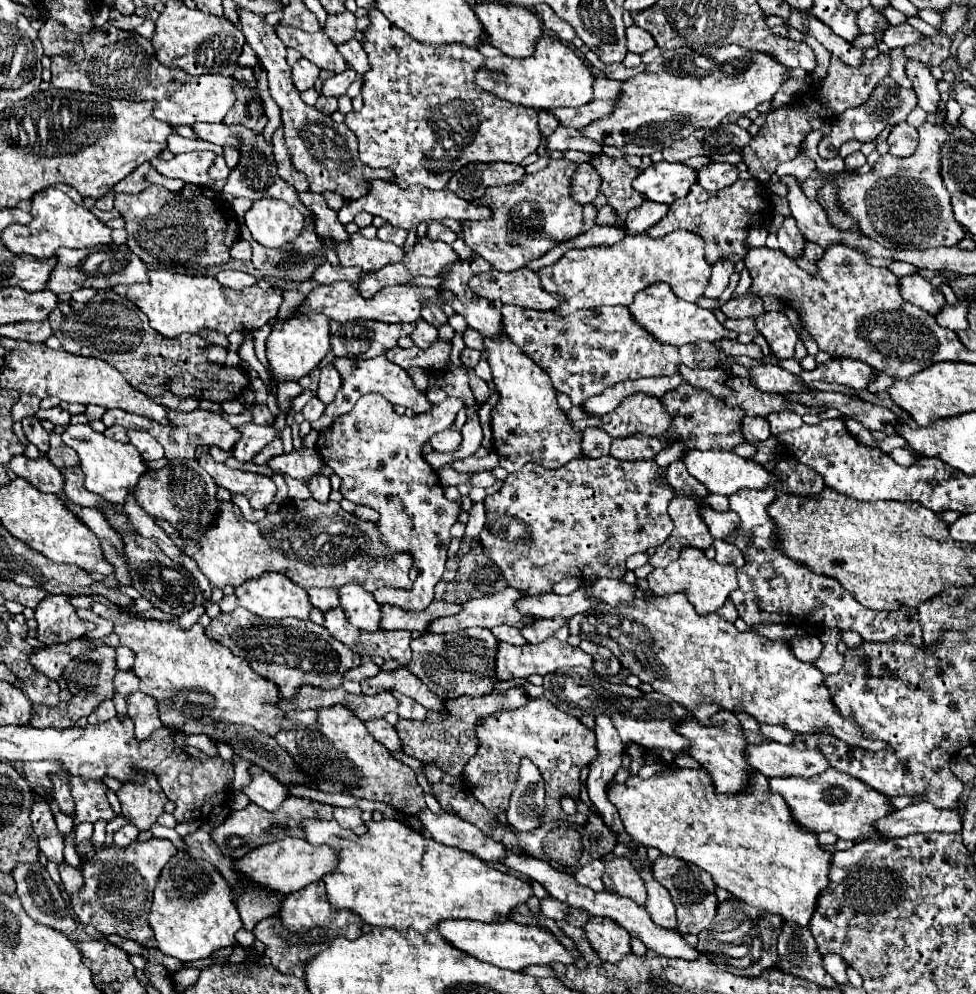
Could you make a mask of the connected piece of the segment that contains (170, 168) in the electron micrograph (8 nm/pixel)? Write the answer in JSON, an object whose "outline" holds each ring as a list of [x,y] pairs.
{"outline":[[[193,151],[193,153],[181,153],[175,155],[169,161],[163,161],[161,157],[151,159],[151,167],[171,179],[181,179],[185,183],[195,183],[201,187],[209,187],[213,181],[207,175],[207,169],[211,167],[215,159],[213,151]]]}

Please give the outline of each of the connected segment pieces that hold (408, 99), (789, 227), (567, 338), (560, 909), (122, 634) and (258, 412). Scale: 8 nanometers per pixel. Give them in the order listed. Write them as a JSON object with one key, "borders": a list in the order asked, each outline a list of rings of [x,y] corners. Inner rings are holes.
{"borders":[[[[371,9],[371,25],[363,31],[361,45],[369,57],[369,71],[363,73],[363,107],[345,115],[345,125],[357,135],[359,159],[369,167],[391,169],[399,187],[425,185],[431,189],[443,189],[447,181],[467,163],[521,163],[527,155],[535,153],[541,145],[541,133],[537,127],[537,113],[529,107],[495,99],[487,91],[475,87],[475,67],[485,57],[463,43],[449,43],[443,47],[423,45],[411,39],[403,29],[395,27],[381,11]]],[[[787,217],[777,233],[779,239],[779,247],[783,249],[783,253],[787,253],[791,259],[799,259],[799,255],[803,255],[805,249],[805,239],[801,235],[801,231],[795,227],[795,219]]],[[[503,305],[505,311],[505,331],[513,339],[517,347],[525,355],[531,355],[535,363],[551,377],[555,391],[569,395],[573,405],[583,405],[585,399],[603,393],[607,387],[625,381],[625,379],[641,379],[641,377],[659,377],[659,375],[675,375],[679,365],[687,367],[715,367],[719,363],[719,351],[713,343],[695,343],[683,347],[663,345],[641,327],[635,327],[627,307],[599,307],[599,309],[579,309],[567,317],[555,317],[549,311],[523,309],[517,305]]],[[[545,897],[541,901],[541,911],[545,917],[549,919],[555,919],[555,921],[565,921],[567,917],[567,905],[565,903],[559,903],[555,897]]],[[[93,603],[91,611],[113,621],[113,633],[119,635],[119,645],[135,653],[133,673],[141,681],[141,691],[157,701],[157,711],[163,727],[181,729],[187,719],[213,715],[231,723],[247,723],[257,731],[275,735],[281,725],[275,721],[275,703],[281,699],[277,687],[251,671],[245,659],[231,655],[227,647],[209,639],[195,623],[191,629],[181,629],[177,621],[155,621],[131,617],[131,613],[109,611],[101,603]],[[181,695],[181,707],[173,705],[173,697]]],[[[255,403],[253,411],[251,411],[251,419],[253,419],[255,425],[267,425],[267,423],[271,423],[271,419],[275,419],[275,417],[273,417],[273,413],[267,409],[267,405]]]]}

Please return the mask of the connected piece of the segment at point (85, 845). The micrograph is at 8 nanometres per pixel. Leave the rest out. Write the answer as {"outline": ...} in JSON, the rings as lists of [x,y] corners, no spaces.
{"outline":[[[85,839],[77,845],[77,853],[81,859],[81,873],[85,885],[77,895],[69,895],[71,909],[79,923],[93,925],[103,935],[121,935],[125,939],[137,941],[143,949],[157,949],[155,937],[151,935],[151,927],[147,923],[147,915],[151,909],[151,891],[159,879],[159,871],[175,855],[177,847],[167,839],[149,839],[135,841],[127,847],[103,845],[99,851],[95,849],[91,839]]]}

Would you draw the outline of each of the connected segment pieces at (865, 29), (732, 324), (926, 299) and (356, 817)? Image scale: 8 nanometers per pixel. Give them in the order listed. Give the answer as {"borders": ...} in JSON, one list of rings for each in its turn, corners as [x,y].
{"borders":[[[[869,5],[869,7],[865,7],[863,11],[859,11],[857,25],[859,25],[861,33],[873,33],[875,29],[883,29],[883,31],[885,31],[885,27],[887,27],[889,23],[885,21],[883,15],[879,15],[877,9],[873,9],[873,7]]],[[[727,319],[727,321],[723,323],[723,327],[729,329],[729,331],[735,331],[739,343],[749,343],[749,341],[755,337],[755,333],[757,333],[755,321],[751,321],[751,319],[741,319],[741,321]]],[[[917,273],[899,279],[899,293],[905,301],[921,307],[929,315],[935,315],[935,311],[939,311],[939,303],[943,303],[943,293]]],[[[335,807],[333,809],[333,817],[337,819],[337,823],[345,829],[351,829],[353,833],[361,835],[365,831],[365,823],[361,819],[361,809],[359,807]]]]}

